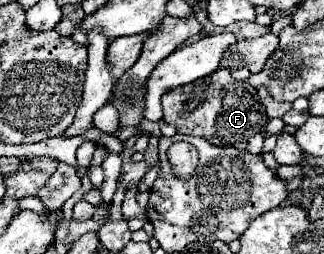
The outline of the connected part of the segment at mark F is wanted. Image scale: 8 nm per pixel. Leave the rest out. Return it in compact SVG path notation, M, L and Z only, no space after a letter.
M223 68L183 88L175 88L175 92L167 92L167 96L161 100L161 106L165 114L163 120L175 126L179 134L201 136L215 146L233 146L243 152L261 154L265 138L263 134L269 118L263 112L259 94L247 88L243 82L233 80Z

